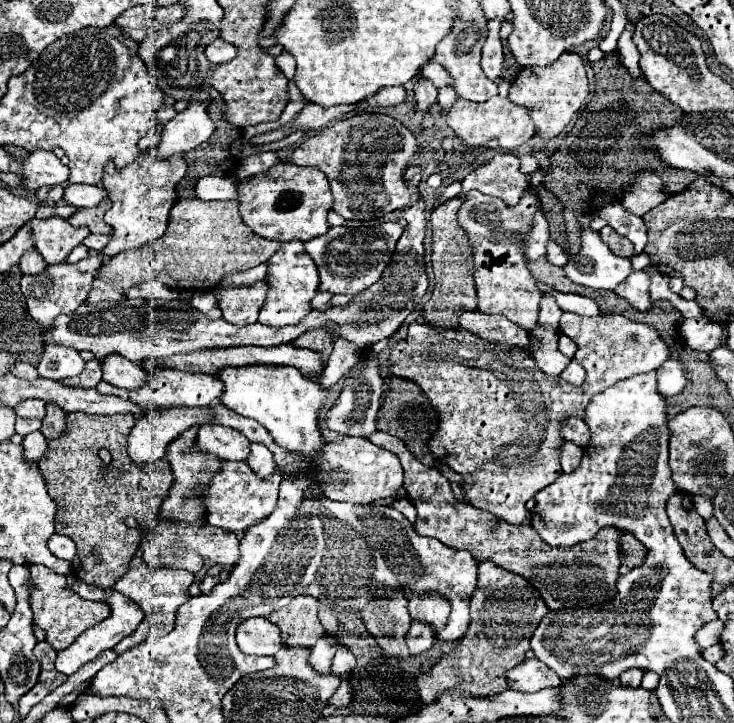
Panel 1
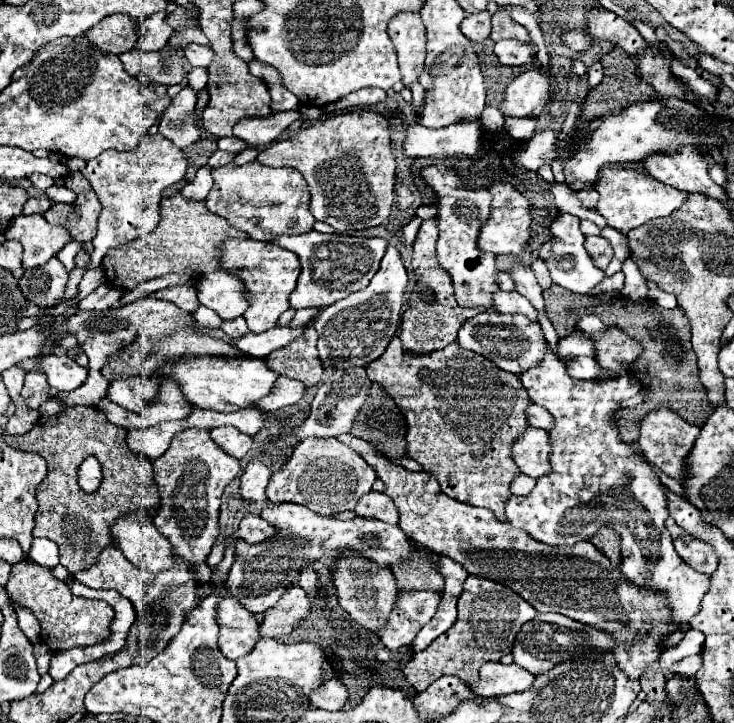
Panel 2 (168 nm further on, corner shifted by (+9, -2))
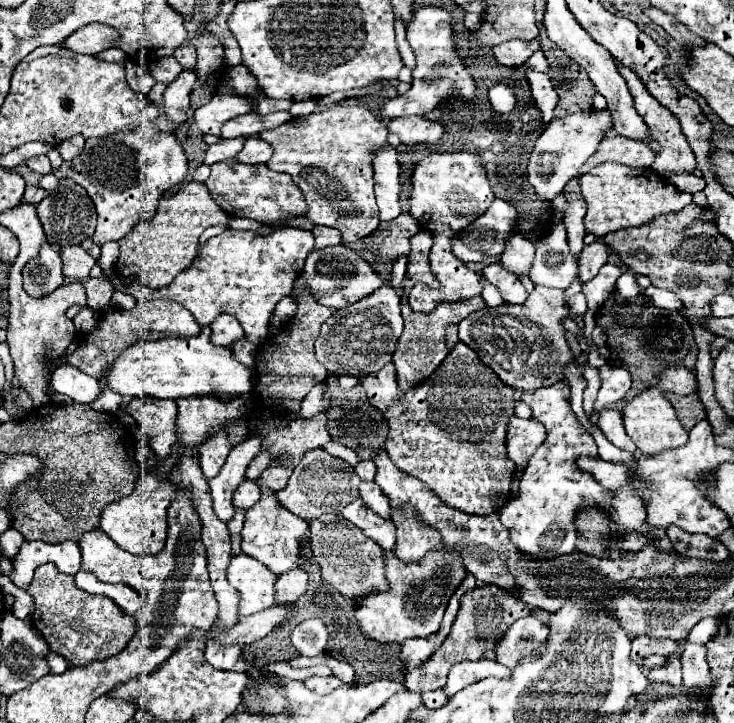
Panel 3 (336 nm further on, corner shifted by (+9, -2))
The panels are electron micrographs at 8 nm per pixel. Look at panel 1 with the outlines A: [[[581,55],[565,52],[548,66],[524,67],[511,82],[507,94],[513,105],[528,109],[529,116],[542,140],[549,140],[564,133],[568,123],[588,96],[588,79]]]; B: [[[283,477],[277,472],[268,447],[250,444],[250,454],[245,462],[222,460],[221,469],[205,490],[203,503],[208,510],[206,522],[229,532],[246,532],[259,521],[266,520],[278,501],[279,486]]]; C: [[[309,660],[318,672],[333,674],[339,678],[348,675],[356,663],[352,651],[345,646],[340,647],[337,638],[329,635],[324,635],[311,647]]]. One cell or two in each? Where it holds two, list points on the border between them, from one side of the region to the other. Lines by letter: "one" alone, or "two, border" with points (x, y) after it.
A: one
B: two, border (244, 462), (261, 479), (266, 479), (276, 472)
C: two, border (339, 646), (331, 657), (331, 673)

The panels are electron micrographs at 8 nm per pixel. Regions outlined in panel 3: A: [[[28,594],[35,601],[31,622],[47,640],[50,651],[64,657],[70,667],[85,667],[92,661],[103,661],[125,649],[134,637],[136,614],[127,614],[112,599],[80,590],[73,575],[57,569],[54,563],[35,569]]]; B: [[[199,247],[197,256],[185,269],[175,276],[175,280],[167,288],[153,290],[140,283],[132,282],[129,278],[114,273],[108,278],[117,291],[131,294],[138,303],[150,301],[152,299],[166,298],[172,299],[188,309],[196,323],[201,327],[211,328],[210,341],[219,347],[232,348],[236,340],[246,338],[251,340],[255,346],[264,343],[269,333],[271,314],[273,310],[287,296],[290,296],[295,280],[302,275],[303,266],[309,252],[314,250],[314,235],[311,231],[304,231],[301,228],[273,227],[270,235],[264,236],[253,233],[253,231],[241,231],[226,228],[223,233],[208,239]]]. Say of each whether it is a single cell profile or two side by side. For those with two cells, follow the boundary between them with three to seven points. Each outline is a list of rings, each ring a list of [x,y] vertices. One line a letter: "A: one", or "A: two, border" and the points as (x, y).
A: one
B: two, border (210, 326), (219, 314), (227, 312), (238, 321), (245, 337)

